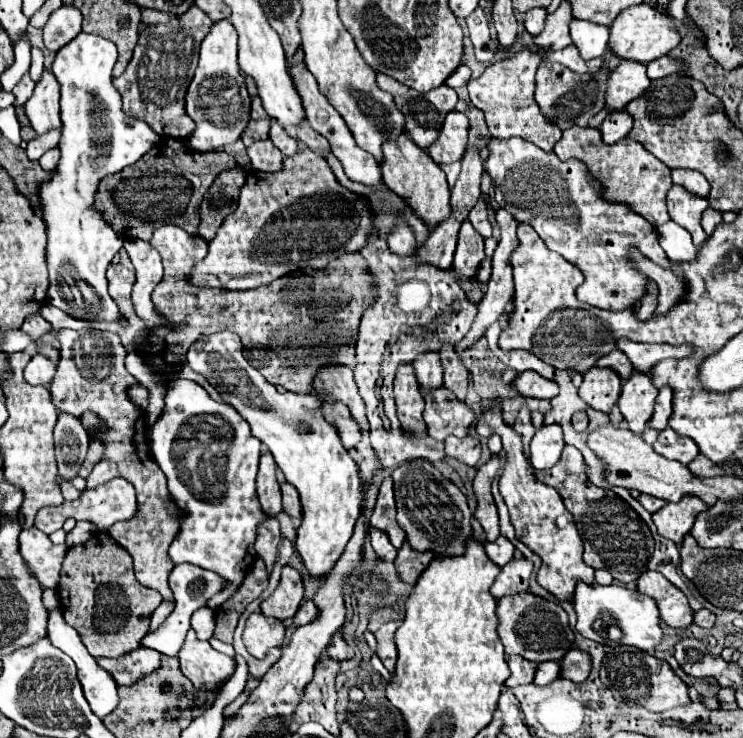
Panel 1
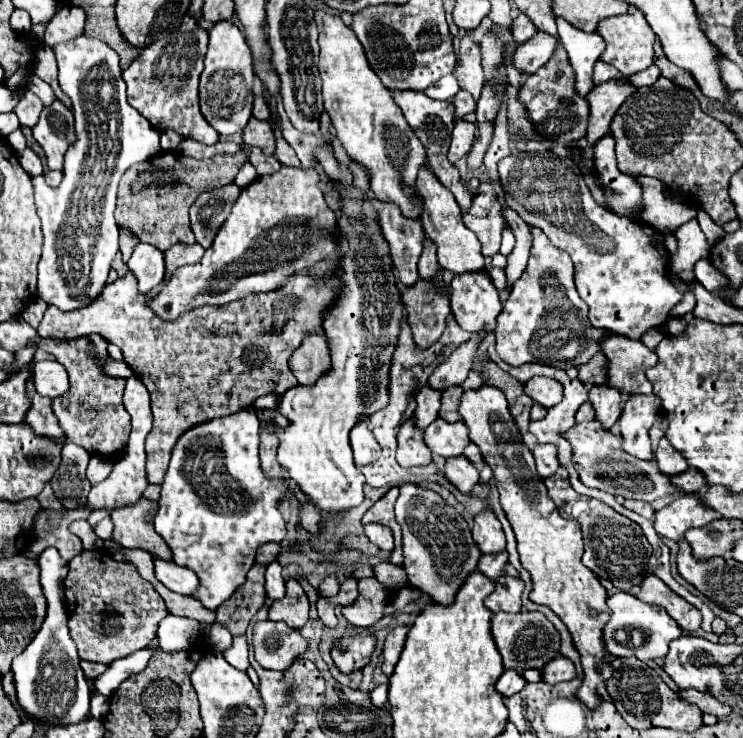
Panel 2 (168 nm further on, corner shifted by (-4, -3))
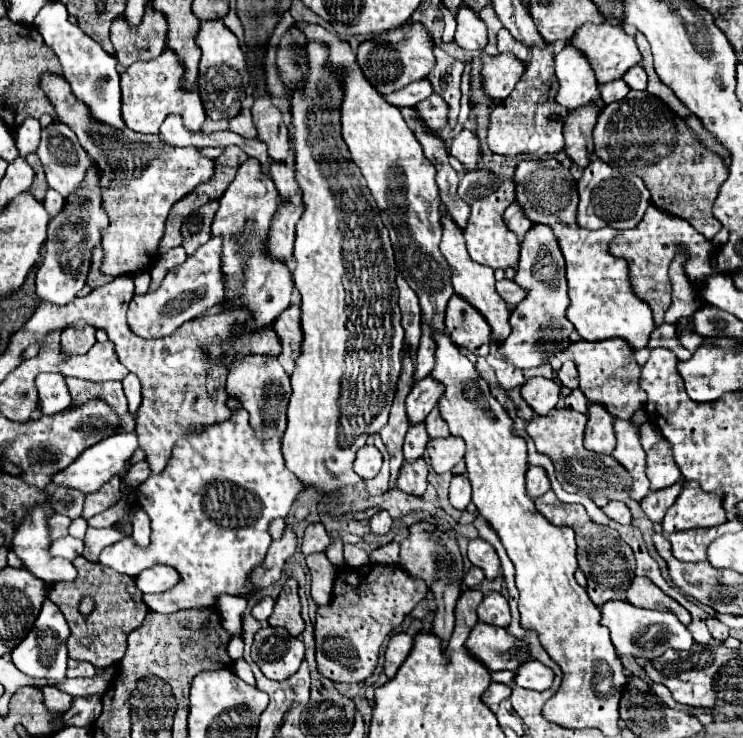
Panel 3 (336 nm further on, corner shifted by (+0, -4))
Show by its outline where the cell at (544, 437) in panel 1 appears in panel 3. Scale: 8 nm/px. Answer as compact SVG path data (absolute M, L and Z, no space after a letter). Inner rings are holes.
M529 466L529 470L527 470L527 494L531 494L531 498L535 500L541 494L545 494L549 488L551 488L551 482L549 482L543 466Z

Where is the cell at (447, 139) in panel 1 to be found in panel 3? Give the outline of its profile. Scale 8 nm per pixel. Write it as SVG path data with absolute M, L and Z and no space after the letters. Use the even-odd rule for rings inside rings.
M461 130L451 142L451 156L465 164L467 170L475 170L479 162L479 140L471 130Z

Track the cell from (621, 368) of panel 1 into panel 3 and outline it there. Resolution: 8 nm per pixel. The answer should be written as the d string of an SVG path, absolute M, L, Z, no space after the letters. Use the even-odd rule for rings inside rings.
M567 360L567 362L563 364L563 368L557 372L557 378L559 378L559 382L561 382L563 386L567 386L567 388L571 388L571 390L579 388L577 366L575 366L575 362L573 362L573 360Z

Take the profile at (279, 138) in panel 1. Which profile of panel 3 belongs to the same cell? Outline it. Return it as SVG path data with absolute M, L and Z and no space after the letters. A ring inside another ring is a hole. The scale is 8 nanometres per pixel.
M271 162L271 170L269 170L277 190L279 190L279 196L281 198L291 198L295 192L297 192L297 180L295 180L295 168L293 164L287 164L287 162Z

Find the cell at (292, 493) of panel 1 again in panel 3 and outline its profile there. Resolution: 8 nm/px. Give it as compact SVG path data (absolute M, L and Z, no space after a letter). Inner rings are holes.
M313 522L305 528L305 538L301 544L303 554L315 554L315 552L325 552L329 546L329 534L321 522Z

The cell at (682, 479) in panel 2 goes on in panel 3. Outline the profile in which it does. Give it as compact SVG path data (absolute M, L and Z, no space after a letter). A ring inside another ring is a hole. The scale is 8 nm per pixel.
M679 480L669 488L661 488L661 490L649 490L649 494L641 500L641 508L643 512L651 518L651 522L659 524L663 520L663 514L667 512L667 508L675 502L675 498L681 494L685 482Z

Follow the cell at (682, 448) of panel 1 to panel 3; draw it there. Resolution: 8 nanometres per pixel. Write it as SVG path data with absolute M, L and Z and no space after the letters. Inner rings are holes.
M665 438L647 452L647 478L651 482L651 490L671 486L681 478L681 470L671 456L671 444Z

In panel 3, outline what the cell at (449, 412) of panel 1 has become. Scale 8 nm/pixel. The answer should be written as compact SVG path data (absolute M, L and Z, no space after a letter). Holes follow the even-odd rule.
M459 436L449 438L431 438L427 442L427 454L435 472L443 474L453 470L453 466L465 456L465 442Z

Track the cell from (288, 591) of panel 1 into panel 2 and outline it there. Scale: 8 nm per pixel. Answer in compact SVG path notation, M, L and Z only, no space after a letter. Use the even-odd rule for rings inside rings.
M297 579L287 581L287 593L269 607L269 619L285 621L293 629L301 629L309 621L309 601Z

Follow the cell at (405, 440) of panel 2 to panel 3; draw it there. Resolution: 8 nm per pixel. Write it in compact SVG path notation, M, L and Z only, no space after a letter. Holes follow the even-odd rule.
M417 458L413 462L405 460L399 470L397 486L409 494L419 494L419 496L425 494L425 488L427 488L427 462L425 462L425 458Z

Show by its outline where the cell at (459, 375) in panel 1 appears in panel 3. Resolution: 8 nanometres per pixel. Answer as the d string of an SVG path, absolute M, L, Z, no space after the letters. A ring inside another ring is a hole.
M433 408L433 410L427 414L425 424L427 424L427 434L429 434L431 438L447 438L447 436L451 434L447 422L441 418L439 408Z

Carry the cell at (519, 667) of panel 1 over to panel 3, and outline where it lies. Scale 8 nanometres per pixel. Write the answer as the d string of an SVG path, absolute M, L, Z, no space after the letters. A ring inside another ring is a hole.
M493 682L483 694L483 702L487 702L489 708L495 708L495 706L499 706L499 702L503 702L509 696L511 696L511 688L507 684Z

